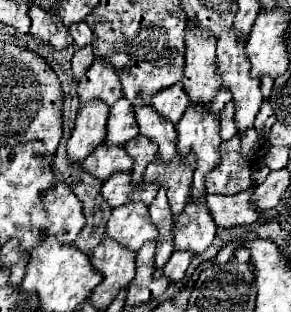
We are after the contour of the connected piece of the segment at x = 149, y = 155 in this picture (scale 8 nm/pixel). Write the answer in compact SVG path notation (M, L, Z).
M134 137L132 141L128 141L126 153L130 157L134 157L134 169L132 169L132 181L134 183L142 183L144 179L144 169L148 163L152 163L156 159L156 145L152 145L152 141L148 141L148 137Z

